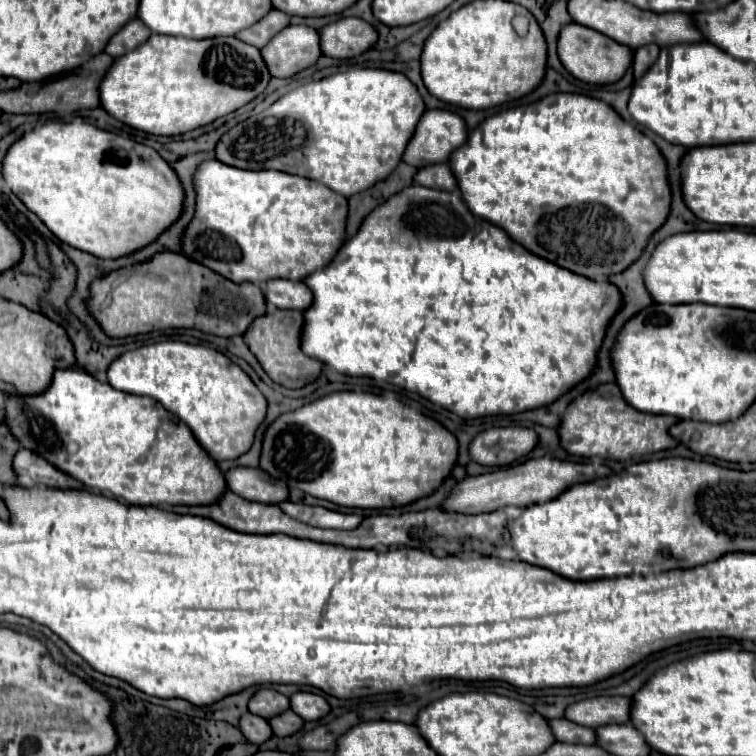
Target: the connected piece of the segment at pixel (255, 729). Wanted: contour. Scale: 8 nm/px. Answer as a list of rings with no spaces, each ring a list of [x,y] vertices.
[[[245,714],[241,718],[239,726],[241,726],[241,732],[247,736],[247,740],[253,742],[253,744],[263,744],[273,736],[269,722],[261,716],[255,716],[255,714]]]

